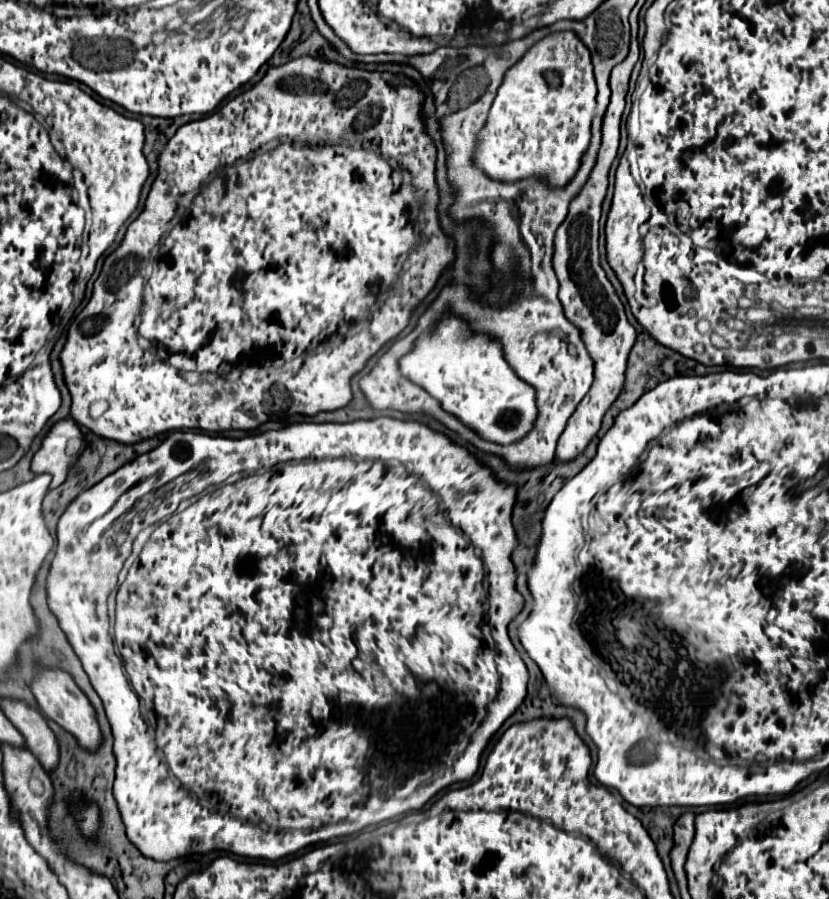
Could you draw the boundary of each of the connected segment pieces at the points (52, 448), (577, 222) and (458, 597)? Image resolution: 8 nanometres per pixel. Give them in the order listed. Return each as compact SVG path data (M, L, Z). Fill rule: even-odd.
M74 418L58 420L46 434L40 450L34 454L32 468L36 474L50 472L54 476L50 488L58 488L66 480L70 466L78 460L76 456L84 446L86 440Z
M606 142L598 154L598 164L594 166L594 176L590 176L590 184L582 188L582 196L570 204L570 212L564 224L556 230L554 240L554 270L560 282L560 294L566 318L578 328L582 328L582 340L586 340L586 348L594 360L594 384L586 398L578 404L574 416L570 416L566 432L562 432L562 440L558 440L554 464L572 462L580 456L590 440L598 434L602 426L602 418L608 408L616 402L624 386L624 372L626 362L632 346L636 344L636 328L628 324L624 314L624 306L606 278L604 268L600 266L600 252L598 252L598 222L602 212L602 202L608 190L608 172L616 158L618 150L606 150Z
M374 418L374 420L354 420L354 422L344 422L344 423L336 423L336 422L326 422L326 423L315 423L315 422L298 422L298 424L290 424L290 426L284 426L284 428L278 428L278 430L266 430L266 432L262 432L262 434L252 434L252 436L244 436L244 438L238 438L238 440L236 440L236 438L220 438L220 436L208 436L208 434L198 434L198 432L190 432L190 430L188 430L188 432L172 432L172 434L170 434L170 436L168 436L168 438L166 438L166 440L164 440L164 442L162 442L162 444L160 444L160 446L158 446L158 448L154 448L154 450L150 450L150 452L146 452L146 454L142 454L142 456L138 456L138 458L134 458L134 460L132 460L132 462L130 462L130 464L124 464L124 466L122 466L122 468L118 468L118 472L114 472L114 474L110 474L110 476L108 476L108 478L106 478L106 480L102 480L102 482L100 482L100 484L96 484L96 486L94 486L94 488L90 488L90 490L86 490L86 492L84 492L84 494L82 494L82 496L78 496L78 498L76 498L76 500L74 500L74 502L72 502L72 504L70 504L70 506L68 506L68 508L66 508L66 512L64 512L64 514L62 514L62 516L60 516L60 520L58 520L58 530L56 530L56 556L54 556L54 560L52 560L52 566L50 566L50 574L48 574L48 586L46 586L46 588L48 588L48 604L50 604L50 610L52 610L52 612L54 612L54 614L56 614L56 616L58 616L58 622L60 622L60 628L62 628L62 630L64 630L64 632L66 632L66 638L68 638L68 640L70 640L70 644L72 644L72 648L74 648L74 652L76 652L76 654L78 654L78 658L80 658L80 662L82 662L82 666L84 666L84 670L86 670L86 674L88 674L88 678L90 678L90 682L92 682L92 686L94 686L94 690L96 690L96 692L98 692L98 696L100 696L100 698L102 698L102 704L104 704L104 710L105 710L105 713L106 713L106 716L107 716L107 718L108 718L108 721L109 721L109 723L110 723L110 726L111 726L111 729L112 729L112 732L114 732L114 754L116 754L116 756L118 756L118 768L116 768L116 780L114 780L114 798L116 798L116 802L118 802L118 808L120 808L120 814L122 814L122 820L124 820L124 824L126 824L126 834L128 834L128 838L130 838L130 842L132 842L132 844L136 844L136 846L138 846L138 850L140 850L140 852L142 852L142 854L144 854L144 856L148 856L148 858L154 858L154 860L172 860L172 858L178 858L178 856L186 856L186 854L190 854L190 852L200 852L200 854L206 854L206 852L212 852L212 850L224 850L224 852L230 852L230 854L232 854L232 855L235 855L235 856L246 856L246 858L266 858L266 860L278 860L278 858L284 858L284 856L288 856L288 854L294 854L294 852L298 852L298 850L300 850L300 848L304 848L304 846L308 846L308 844L316 844L316 842L324 842L324 840L330 840L330 838L336 838L336 836L344 836L344 834L354 834L354 832L358 832L358 830L360 830L360 828L364 828L364 826L368 826L368 824L370 824L370 822L376 822L376 824L378 824L378 822L380 822L380 820L390 820L390 818L396 818L396 816L400 816L400 814L404 814L404 812L410 812L410 810L420 810L420 808L422 808L422 806L424 806L424 804L426 804L426 802L428 802L428 800L430 800L430 798L432 798L432 796L434 796L434 794L438 794L438 792L440 792L440 790L442 790L442 788L446 788L446 786L448 786L448 784L454 784L454 782L462 782L462 780L470 780L470 778L472 778L472 776L474 776L474 774L476 774L476 770L478 770L478 764L480 764L480 754L482 754L482 750L484 750L484 748L486 748L486 744L488 744L488 740L490 740L490 738L492 738L492 734L494 734L494 732L496 732L496 730L498 730L498 728L500 728L500 726L502 726L502 724L504 724L504 720L506 720L506 718L508 718L508 716L510 716L510 714L514 714L514 710L516 710L516 708L518 708L518 706L520 706L520 704L522 704L522 700L524 700L524 698L526 698L526 684L528 684L528 670L526 670L526 666L524 666L524 662L522 662L522 658L520 658L520 656L518 656L518 652L516 652L516 648L514 648L514 646L512 646L512 642L510 642L510 638L508 638L508 632L506 632L506 626L508 626L508 622L510 622L510 620L512 620L512 618L514 618L514 616L516 616L516 610L520 610L520 608L522 608L522 596L520 596L520 594L518 594L518 592L516 592L516 588L514 588L514 566L512 566L512 562L510 562L510 554L512 554L512 550L514 550L514 546L516 546L516 544L518 544L518 540L516 540L516 534L514 534L514 528L512 528L512 522L510 522L510 516L512 516L512 506L514 506L514 498L516 498L516 488L514 488L514 486L506 486L506 484L500 484L500 482L496 482L496 480L494 480L494 476L492 476L492 472L490 472L490 470L488 470L488 468L484 468L484 466L482 466L482 464L480 464L480 462L476 462L476 460L474 460L474 458L472 458L472 456L470 456L470 454L468 454L468 450L466 450L466 448L462 448L462 446L456 446L456 444L452 444L452 442L450 442L450 440L448 440L448 438L446 438L446 436L444 436L444 434L438 434L438 432L432 432L432 430L430 430L430 428L428 428L428 426L424 426L424 424L420 424L420 422L404 422L404 420L394 420L394 418ZM168 464L170 464L170 470L174 470L174 472L180 472L180 474L178 474L178 476L172 476L172 484L178 484L178 488L182 488L182 492L186 492L186 498L190 498L190 496L194 496L194 494L198 494L198 492L204 492L204 490L206 490L206 488L210 488L210 486L218 486L218 484L222 484L222 482L226 482L226 478L230 478L230 476L232 476L232 474L238 474L238 472L242 472L242 470L244 470L244 472L248 472L248 476L244 476L244 478L242 478L242 480L238 480L238 482L236 482L236 484L232 484L232 486L230 486L230 484L228 484L228 486L222 486L222 488L216 488L216 490L212 490L212 492L208 492L208 494L206 494L206 496L202 496L202 498L200 498L200 500L198 500L198 502L194 502L194 504L192 504L192 506L190 506L190 508L186 508L186 510L184 510L184 512L180 512L180 514L174 514L174 516L170 516L170 518L168 518L168 520L166 520L166 522L164 522L164 524L160 524L160 526L158 526L158 528L156 528L156 530L154 530L154 532L152 532L152 536L150 536L150 540L148 540L148 542L146 542L146 548L144 548L144 550L142 550L142 554L140 554L140 562L138 562L138 566L134 566L134 568L130 568L130 572L128 572L128 571L129 571L129 568L127 568L127 567L126 567L126 566L124 566L124 562L126 562L126 558L128 558L128 556L130 556L130 554L132 554L132 542L134 542L134 540L136 540L136 536L126 536L126 542L122 542L122 546L120 546L120 548L118 548L118 546L116 546L116 542L112 542L112 546L108 546L108 552L102 552L102 546L98 546L98 544L94 544L94 542L80 542L80 538L82 538L82 534L84 534L84 532L86 532L86 528L88 528L88 526L90 526L90 524L92 524L92 522L94 522L94 520L96 520L96 518L100 518L100 516L104 516L104 514L106 514L106 512L108 512L108 510L110 510L110 508L112 508L112 506L114 506L114 504L116 504L116 500L118 500L118 498L120 498L120 496L122 496L122 494L124 494L124 492L126 492L126 490L128 490L128 488L132 488L132 486L134 486L134 484L138 484L138 482L140 482L140 480L144 480L144 478L148 478L148 476L154 476L154 474L158 474L158 472L164 472L164 468L166 468L166 466L168 466ZM123 569L126 569L126 572L127 572L127 573L128 573L128 576L127 576L127 574L126 574L126 580L124 580L124 582L122 582L122 586L120 586L120 584L121 584L121 583L120 583L120 581L119 581L119 580L120 580L120 579L119 579L119 577L120 577L120 573L119 573L119 575L118 575L118 572L121 572L121 571L122 571L122 570L123 570ZM115 592L116 592L116 595L115 595L115 597L116 597L116 611L115 611L115 624L114 624L114 627L113 627L113 628L111 628L111 625L110 625L110 617L109 617L109 618L108 618L108 606L106 606L106 600L108 600L108 599L110 599L110 598L109 598L109 597L113 597L113 595L114 595L114 593L115 593ZM138 698L140 698L140 700L144 700L144 702L146 702L146 704L148 704L148 712L150 712L150 716L154 716L154 722L152 722L152 724L154 724L154 726L156 726L156 728L154 728L154 736L152 736L152 732L150 732L150 730L148 730L148 727L149 727L149 726L146 726L146 722L144 722L144 718L142 718L142 714L140 714L140 700L138 700ZM167 777L168 777L168 779L170 779L170 780L168 780L168 781L170 781L170 782L173 782L173 783L174 783L174 784L176 784L176 785L178 785L178 787L179 787L179 788L180 788L180 787L182 787L182 788L186 788L186 790L188 790L188 792L194 792L194 794L196 794L196 796L198 796L198 798L176 798L176 796L172 796L172 794L166 794L166 779L167 779ZM360 814L362 814L362 818L364 818L364 814L370 814L370 816L374 816L374 818L370 818L370 820L364 820L364 822L352 822L352 820L356 820L356 818L358 818L358 816L360 816ZM342 820L344 820L344 824L342 824L342 826L346 826L346 822L352 822L352 832L344 832L344 830L342 830L342 828L324 828L324 826L328 826L328 824L336 824L336 822L342 822Z

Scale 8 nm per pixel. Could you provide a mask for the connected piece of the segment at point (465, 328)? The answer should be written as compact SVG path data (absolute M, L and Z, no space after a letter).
M446 310L444 316L438 322L434 322L430 330L418 336L418 340L414 342L414 348L398 360L398 370L404 378L408 378L410 382L426 390L432 398L436 398L444 412L458 418L466 428L470 428L474 434L478 434L486 442L510 446L522 440L534 428L534 422L538 418L534 388L516 376L516 372L512 370L512 366L506 362L502 354L502 344L488 334L474 332L464 318L452 314L450 310Z

